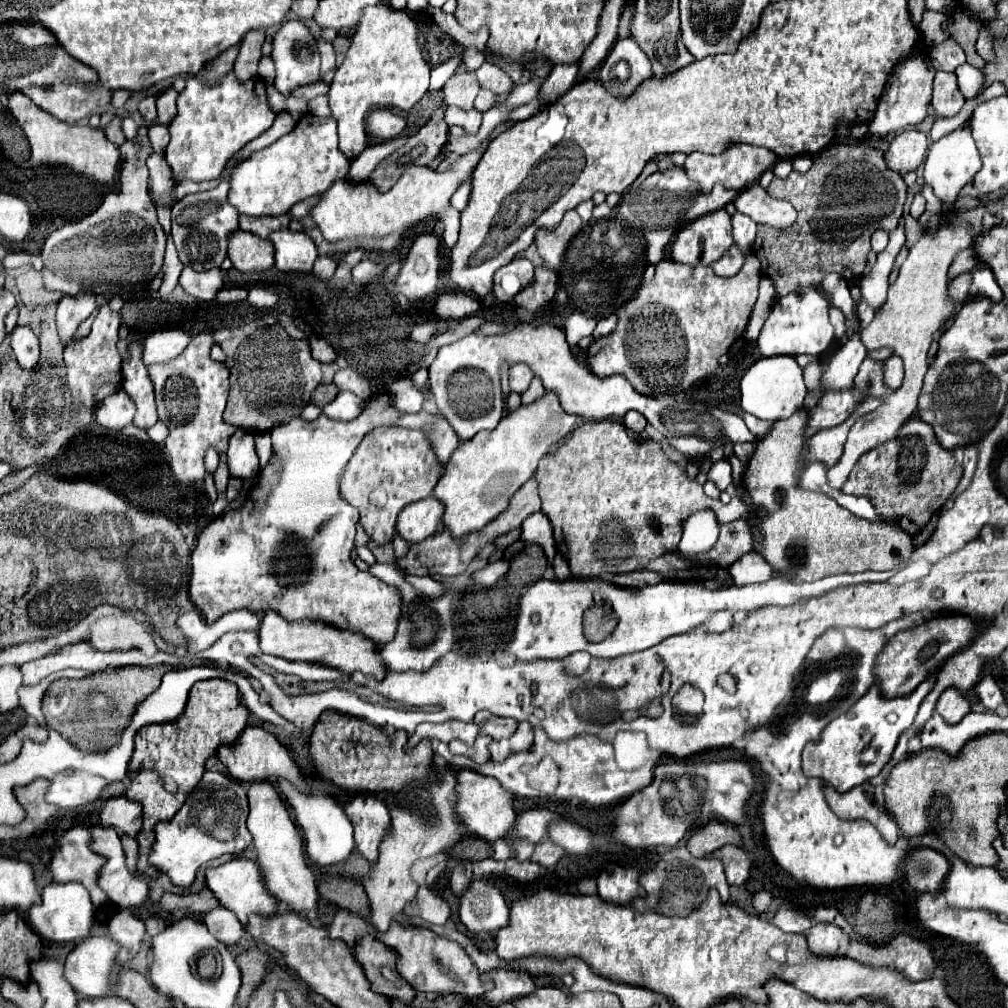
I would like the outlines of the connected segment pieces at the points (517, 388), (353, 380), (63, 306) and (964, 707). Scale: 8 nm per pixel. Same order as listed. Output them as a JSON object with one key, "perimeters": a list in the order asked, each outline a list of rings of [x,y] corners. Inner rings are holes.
{"perimeters":[[[[515,364],[511,370],[509,370],[509,388],[511,392],[525,392],[529,388],[529,382],[533,378],[533,372],[527,364]]],[[[353,368],[339,370],[339,372],[335,374],[335,378],[333,378],[333,384],[337,386],[339,392],[349,390],[349,392],[357,394],[357,396],[363,398],[363,400],[371,394],[371,390],[369,390],[369,382],[367,382],[357,370],[353,370]]],[[[91,294],[63,296],[57,304],[57,332],[61,342],[67,346],[73,342],[77,326],[97,308],[97,300]]],[[[949,688],[939,696],[935,710],[939,716],[943,716],[945,722],[956,724],[969,712],[969,702],[961,692],[953,692],[953,688]]]]}

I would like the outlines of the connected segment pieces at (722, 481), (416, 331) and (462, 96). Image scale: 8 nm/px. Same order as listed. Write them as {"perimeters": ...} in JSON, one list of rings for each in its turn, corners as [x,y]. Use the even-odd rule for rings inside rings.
{"perimeters":[[[[719,460],[711,466],[709,474],[707,474],[707,480],[715,482],[715,486],[719,490],[725,490],[725,488],[733,488],[733,478],[731,478],[731,464],[729,460]]],[[[427,321],[425,324],[416,324],[412,328],[408,341],[425,344],[429,341],[431,335],[437,329],[436,321]]],[[[453,76],[443,86],[443,102],[447,106],[457,106],[461,110],[471,110],[473,100],[479,92],[479,84],[471,76]]]]}

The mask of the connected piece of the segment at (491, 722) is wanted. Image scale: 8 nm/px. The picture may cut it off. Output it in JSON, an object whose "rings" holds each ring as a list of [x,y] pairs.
{"rings":[[[491,716],[489,720],[485,720],[481,724],[481,734],[489,734],[493,740],[503,740],[513,736],[513,732],[517,730],[517,722],[513,718],[499,718],[499,716]]]}

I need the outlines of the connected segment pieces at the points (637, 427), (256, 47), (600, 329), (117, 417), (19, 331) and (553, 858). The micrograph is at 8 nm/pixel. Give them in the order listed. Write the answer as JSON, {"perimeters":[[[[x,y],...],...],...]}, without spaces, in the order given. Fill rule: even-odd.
{"perimeters":[[[[633,410],[625,414],[623,422],[625,422],[625,426],[627,426],[631,432],[635,432],[635,434],[641,434],[641,432],[645,430],[645,426],[647,426],[645,416],[641,416],[639,412],[633,412]]],[[[247,32],[245,34],[245,38],[239,46],[239,56],[233,67],[233,72],[241,83],[257,76],[263,40],[265,40],[265,32]]],[[[609,314],[609,316],[605,316],[605,318],[601,318],[601,320],[597,322],[597,328],[595,328],[593,336],[595,336],[595,338],[607,336],[611,330],[615,330],[615,326],[617,326],[617,314]]],[[[117,390],[113,396],[107,396],[95,412],[95,418],[101,426],[117,432],[129,426],[133,422],[133,416],[135,416],[135,402],[123,390]]],[[[17,326],[13,330],[11,348],[23,368],[33,368],[39,362],[39,338],[29,326]]],[[[545,838],[545,840],[541,840],[541,842],[535,844],[531,862],[549,868],[549,866],[555,866],[563,858],[563,854],[565,854],[563,848],[557,848],[549,838]]]]}

